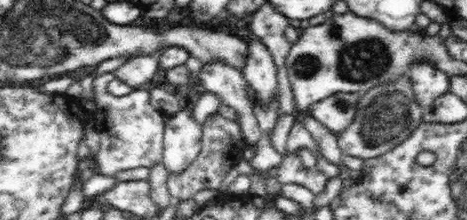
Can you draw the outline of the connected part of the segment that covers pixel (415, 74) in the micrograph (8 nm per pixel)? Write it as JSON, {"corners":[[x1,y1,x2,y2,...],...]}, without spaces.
{"corners":[[410,63,408,75,413,82,415,102,422,108,432,104,438,96,449,91,450,77,428,63]]}

